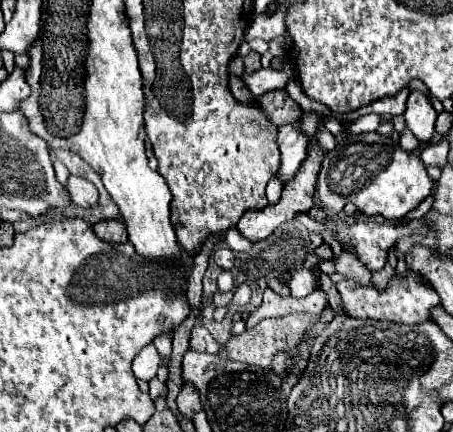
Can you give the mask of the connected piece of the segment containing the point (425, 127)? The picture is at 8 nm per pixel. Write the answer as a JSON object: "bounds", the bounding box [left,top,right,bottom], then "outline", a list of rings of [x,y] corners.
{"bounds":[405,91,437,141],"outline":[[[415,91],[409,95],[407,99],[407,111],[405,111],[405,121],[407,121],[407,129],[419,139],[419,141],[431,141],[433,133],[435,133],[435,119],[437,113],[433,109],[433,105],[429,103],[429,99]]]}

